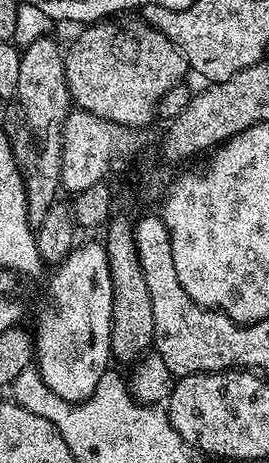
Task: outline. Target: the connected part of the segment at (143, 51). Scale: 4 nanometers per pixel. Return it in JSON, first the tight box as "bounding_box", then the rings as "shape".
{"bounding_box":[63,18,189,130],"shape":[[[108,18],[102,22],[92,22],[82,29],[83,32],[71,45],[66,45],[63,53],[65,66],[65,82],[69,86],[69,94],[74,107],[83,108],[89,114],[97,114],[97,118],[108,120],[110,124],[120,124],[132,130],[143,130],[143,127],[157,116],[161,98],[173,89],[173,86],[184,83],[189,69],[183,51],[161,30],[144,24],[142,19],[123,20],[114,24],[114,19]]]}

